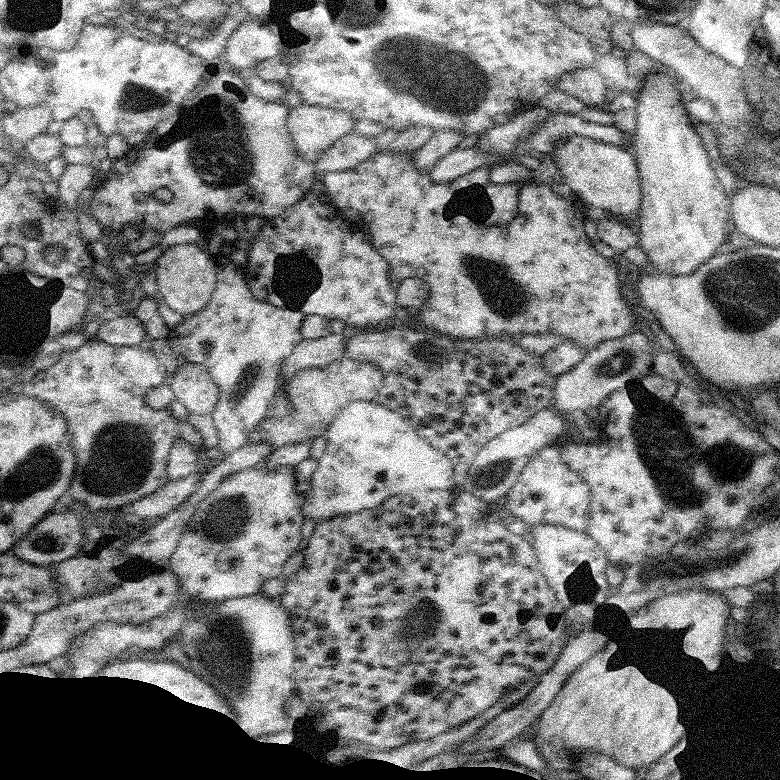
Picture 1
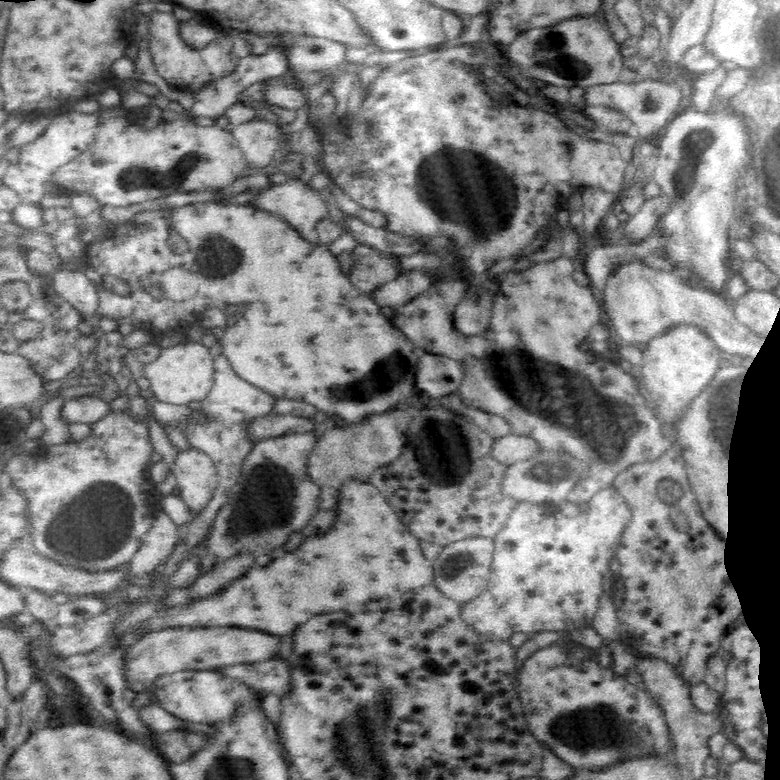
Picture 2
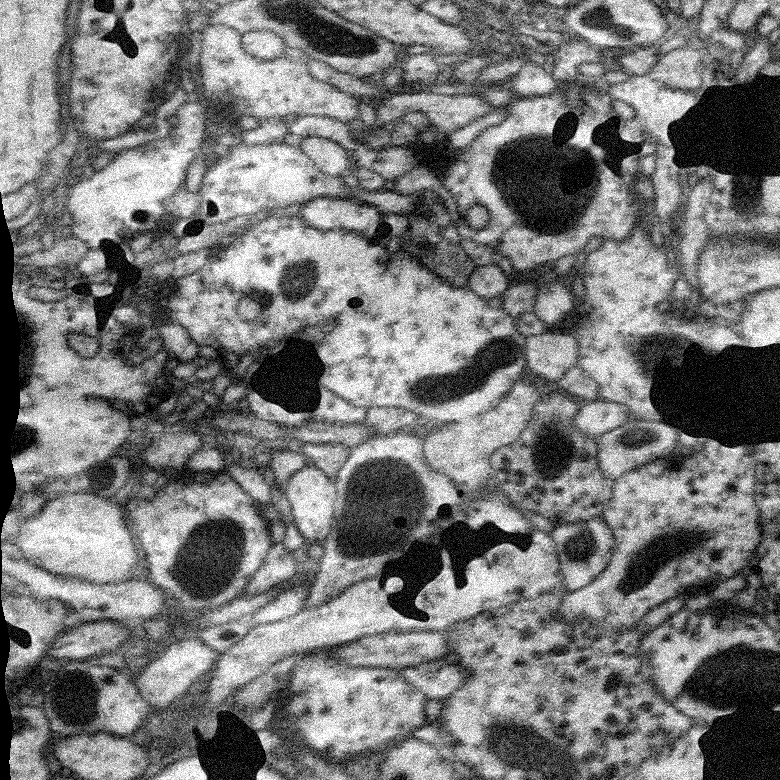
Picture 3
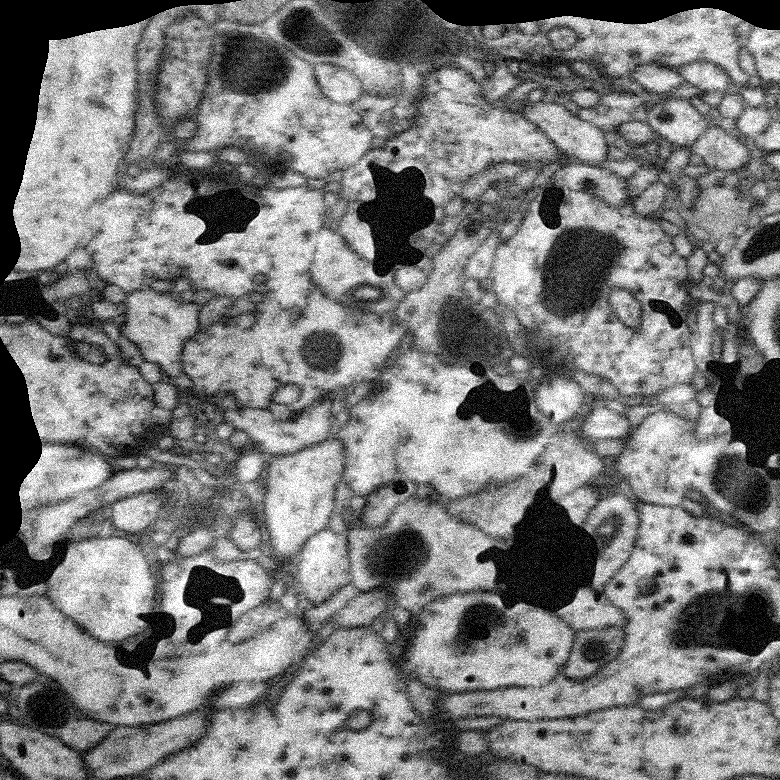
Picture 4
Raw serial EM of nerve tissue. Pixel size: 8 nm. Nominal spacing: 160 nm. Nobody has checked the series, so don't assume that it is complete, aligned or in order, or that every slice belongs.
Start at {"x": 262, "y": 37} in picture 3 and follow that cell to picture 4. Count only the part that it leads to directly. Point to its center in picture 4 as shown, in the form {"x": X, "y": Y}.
{"x": 338, "y": 84}

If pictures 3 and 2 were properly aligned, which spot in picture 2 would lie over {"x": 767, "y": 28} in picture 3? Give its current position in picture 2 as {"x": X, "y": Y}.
{"x": 713, "y": 83}

